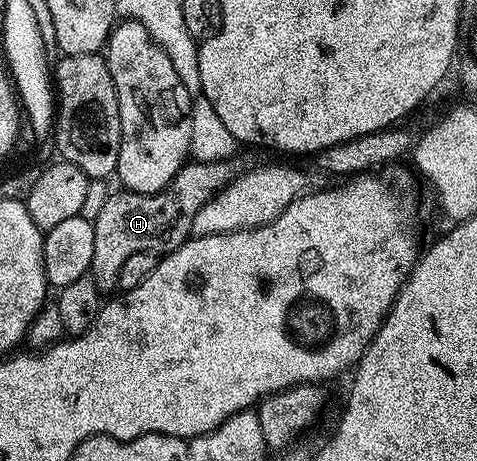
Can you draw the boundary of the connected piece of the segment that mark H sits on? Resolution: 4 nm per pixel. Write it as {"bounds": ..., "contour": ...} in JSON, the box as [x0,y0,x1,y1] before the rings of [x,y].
{"bounds":[89,158,243,293],"contour":[[[236,158],[210,163],[189,161],[179,169],[164,191],[144,195],[117,189],[117,192],[109,193],[103,209],[93,220],[95,254],[91,257],[89,275],[98,289],[109,293],[117,287],[119,269],[123,269],[123,261],[127,261],[131,253],[150,251],[164,257],[182,247],[185,240],[193,235],[195,213],[199,213],[205,203],[210,203],[227,184],[235,182],[237,176],[242,174],[243,167],[237,162]]]}

